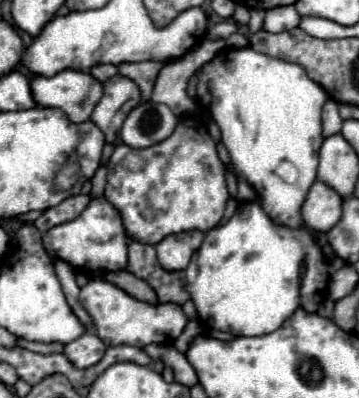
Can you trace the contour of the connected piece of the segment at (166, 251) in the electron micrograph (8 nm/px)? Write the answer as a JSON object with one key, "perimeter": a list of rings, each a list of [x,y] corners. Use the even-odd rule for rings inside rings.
{"perimeter":[[[198,230],[180,232],[174,236],[166,236],[162,244],[156,244],[158,262],[164,270],[184,270],[192,258],[192,254],[200,248],[204,234]]]}

